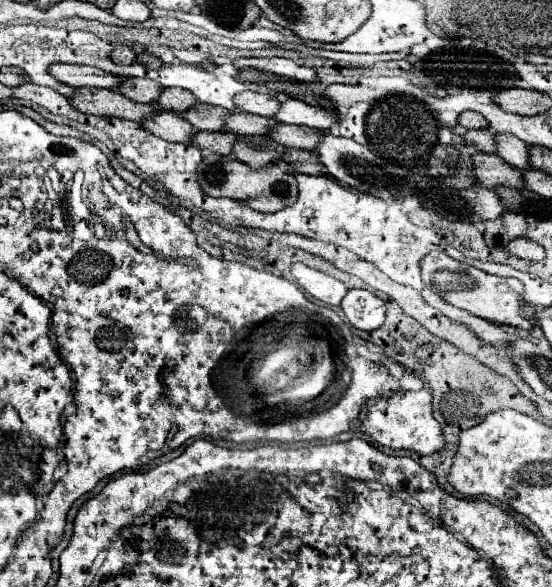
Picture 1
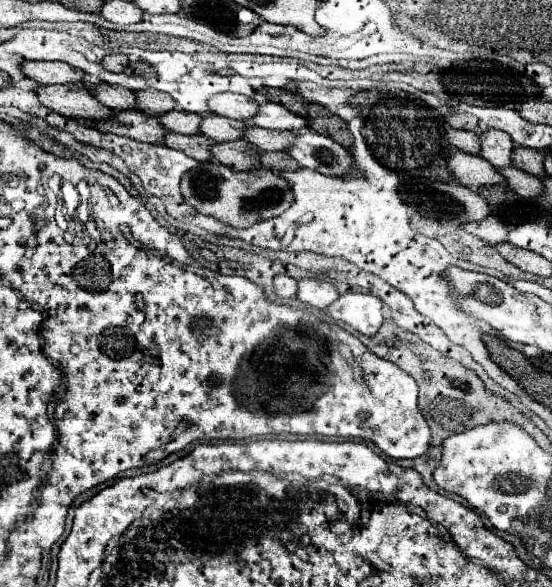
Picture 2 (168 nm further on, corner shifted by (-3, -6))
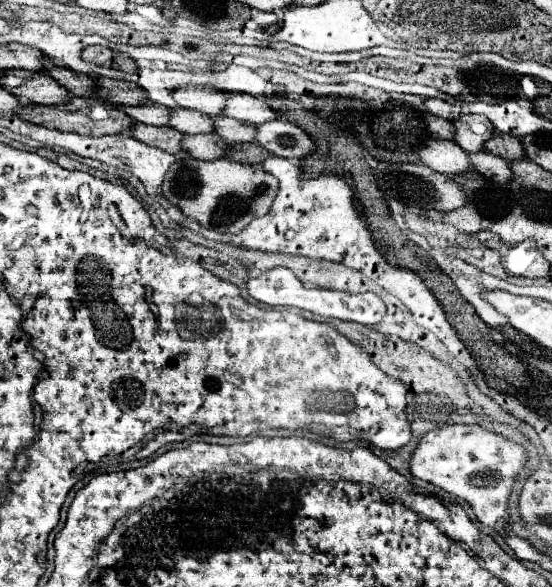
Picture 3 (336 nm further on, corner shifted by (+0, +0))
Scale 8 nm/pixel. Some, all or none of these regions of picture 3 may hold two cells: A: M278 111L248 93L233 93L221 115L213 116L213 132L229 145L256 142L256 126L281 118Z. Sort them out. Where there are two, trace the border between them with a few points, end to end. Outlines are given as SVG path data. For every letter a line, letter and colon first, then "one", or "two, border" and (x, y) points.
A: two, border (222, 113), (239, 120), (255, 126)

